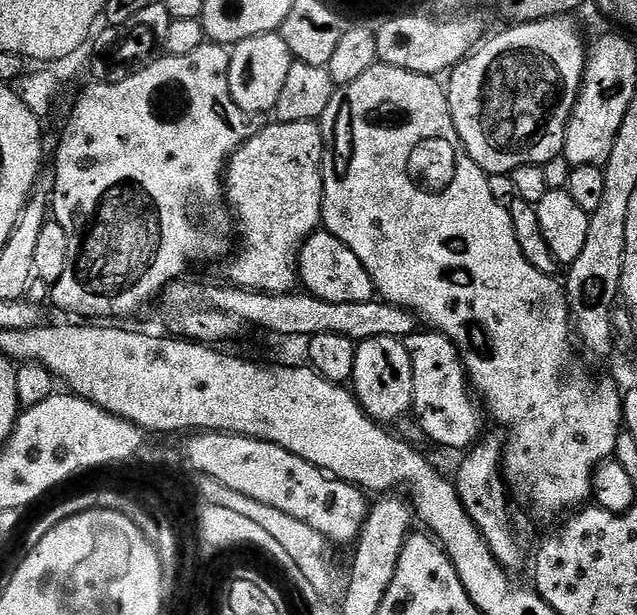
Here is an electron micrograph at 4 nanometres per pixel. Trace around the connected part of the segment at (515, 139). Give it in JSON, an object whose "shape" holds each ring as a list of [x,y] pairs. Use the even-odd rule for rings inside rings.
{"shape":[[[561,16],[559,18],[547,18],[544,22],[521,22],[519,24],[509,25],[509,30],[504,30],[501,34],[496,34],[492,39],[489,37],[475,51],[474,56],[469,57],[463,62],[459,62],[451,71],[452,79],[446,82],[446,102],[450,107],[451,117],[456,117],[456,134],[455,137],[460,137],[459,145],[464,145],[463,153],[471,158],[476,163],[477,167],[485,175],[491,176],[494,174],[511,175],[512,171],[522,168],[523,166],[542,166],[544,167],[548,161],[554,160],[562,154],[565,142],[565,132],[568,126],[568,121],[572,115],[572,109],[577,100],[577,93],[583,81],[584,70],[587,62],[586,44],[582,42],[578,36],[578,32],[574,29],[572,20],[569,17]]]}

